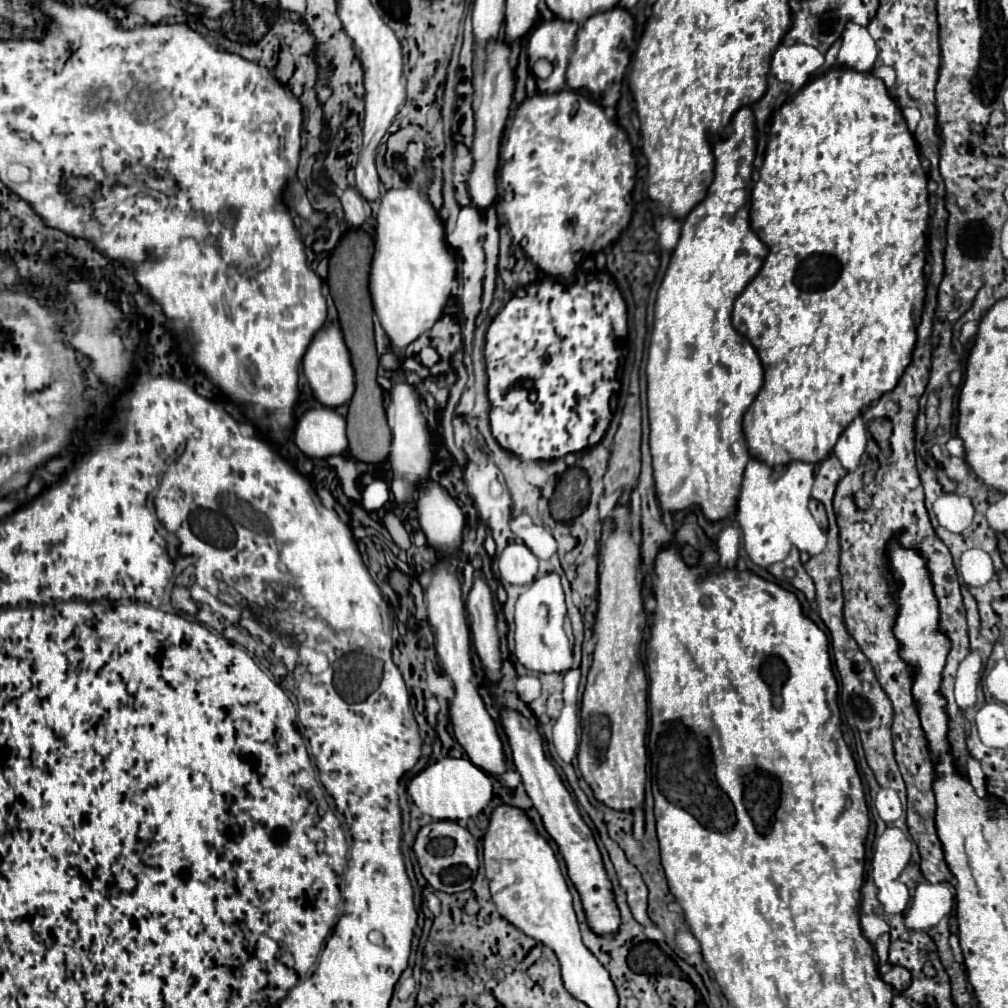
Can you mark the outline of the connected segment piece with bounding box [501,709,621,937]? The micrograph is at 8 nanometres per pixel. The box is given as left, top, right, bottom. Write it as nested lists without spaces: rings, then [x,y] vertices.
[[[509,709],[501,711],[501,721],[503,721],[503,729],[507,733],[511,751],[513,751],[515,769],[519,771],[521,783],[523,783],[527,795],[531,797],[533,807],[539,811],[547,833],[557,843],[559,853],[565,859],[567,875],[573,881],[573,885],[581,897],[583,911],[587,917],[587,925],[591,927],[591,931],[595,935],[601,935],[601,937],[603,935],[615,935],[619,931],[619,925],[621,925],[621,911],[615,903],[611,879],[605,871],[605,865],[603,865],[603,859],[601,859],[601,853],[597,849],[597,843],[593,839],[591,829],[581,819],[577,805],[575,805],[571,793],[567,791],[567,787],[563,785],[561,777],[557,775],[553,763],[547,761],[547,757],[543,753],[543,741],[541,741],[537,727],[531,725],[521,713],[509,711]]]

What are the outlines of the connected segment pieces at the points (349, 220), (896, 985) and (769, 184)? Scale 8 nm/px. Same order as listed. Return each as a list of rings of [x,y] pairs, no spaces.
[[[345,189],[339,193],[343,213],[345,213],[345,223],[349,227],[361,227],[365,219],[371,215],[369,203],[355,191],[355,189]]]
[[[895,965],[889,973],[883,975],[883,981],[889,983],[897,993],[901,993],[901,991],[905,991],[911,985],[911,975],[909,975],[909,971],[905,967]]]
[[[835,67],[827,71],[821,79],[813,79],[801,87],[795,97],[781,105],[775,113],[769,141],[765,149],[765,159],[761,167],[761,177],[751,195],[751,229],[769,247],[769,255],[755,275],[755,279],[743,289],[735,301],[733,327],[745,335],[757,349],[759,359],[765,369],[765,383],[747,409],[743,417],[743,431],[749,443],[749,453],[767,465],[783,465],[791,461],[817,463],[833,453],[839,433],[857,417],[865,407],[877,401],[883,393],[889,393],[907,365],[911,363],[911,353],[917,339],[917,325],[925,301],[925,231],[929,219],[929,193],[927,175],[921,167],[917,145],[907,129],[905,117],[889,95],[885,83],[873,73],[861,73],[849,67]]]

